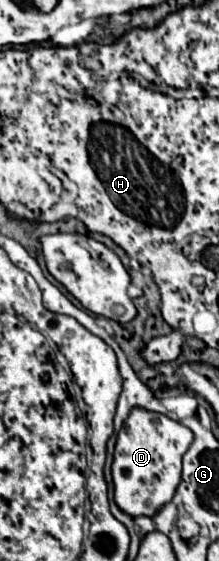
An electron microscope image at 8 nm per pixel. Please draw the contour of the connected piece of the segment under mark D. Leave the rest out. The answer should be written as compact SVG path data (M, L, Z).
M131 410L119 432L113 460L115 502L129 516L153 518L177 492L181 482L181 460L193 442L191 430L183 424L147 410Z

